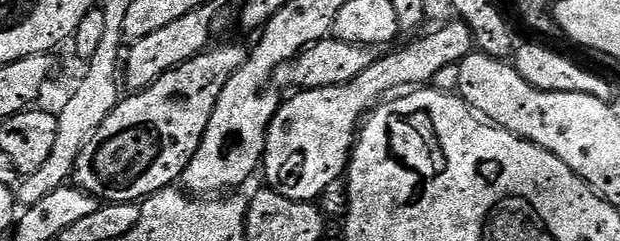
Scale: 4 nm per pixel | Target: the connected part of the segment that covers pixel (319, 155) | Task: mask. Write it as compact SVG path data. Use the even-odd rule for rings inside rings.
M450 20L440 28L433 28L430 34L423 35L410 46L405 46L402 50L395 51L394 54L384 53L379 61L371 64L371 68L367 68L367 72L355 76L355 80L347 84L310 90L298 89L293 92L297 94L291 95L290 98L286 97L282 101L269 125L263 159L263 174L265 170L265 178L269 181L266 183L278 194L287 196L287 200L292 202L316 203L320 194L327 193L340 178L342 181L343 175L349 168L349 159L353 157L353 147L357 144L359 127L363 119L386 101L387 95L393 92L388 92L388 90L393 90L396 86L405 86L401 88L428 87L443 68L461 63L465 57L474 53L474 50L475 43L471 28L466 22Z

